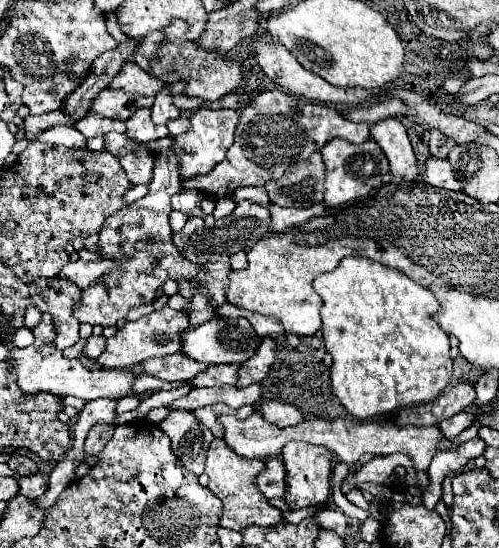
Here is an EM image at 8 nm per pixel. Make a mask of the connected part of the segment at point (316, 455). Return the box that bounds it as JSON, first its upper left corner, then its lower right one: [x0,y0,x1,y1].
[283,442,331,510]

